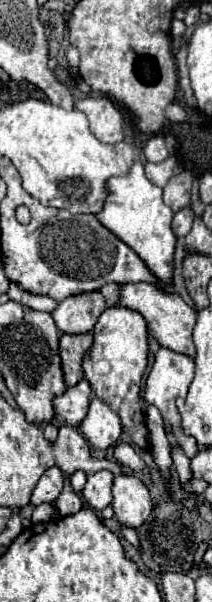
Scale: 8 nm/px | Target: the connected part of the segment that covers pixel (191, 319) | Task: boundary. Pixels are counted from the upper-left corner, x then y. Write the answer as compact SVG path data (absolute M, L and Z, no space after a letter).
M148 282L122 284L118 304L140 312L144 316L144 320L148 322L148 330L152 332L152 336L158 340L160 346L194 358L196 350L194 350L194 342L192 342L192 328L196 324L196 310L192 312L192 308L178 294L162 290L156 284L148 284Z

